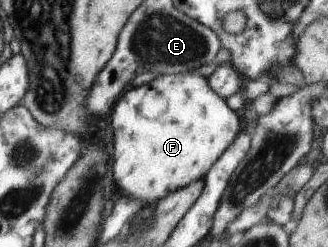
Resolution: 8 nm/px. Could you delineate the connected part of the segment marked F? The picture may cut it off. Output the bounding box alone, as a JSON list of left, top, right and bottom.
[110,72,243,203]

